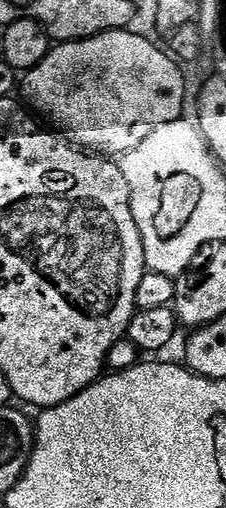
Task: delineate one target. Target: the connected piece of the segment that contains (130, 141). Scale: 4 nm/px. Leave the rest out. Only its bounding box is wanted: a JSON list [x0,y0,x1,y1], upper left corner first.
[20,30,183,158]

